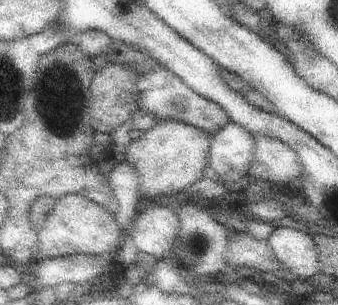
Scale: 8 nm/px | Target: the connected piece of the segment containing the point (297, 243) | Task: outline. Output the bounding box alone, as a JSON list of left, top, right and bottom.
[267,226,322,280]

